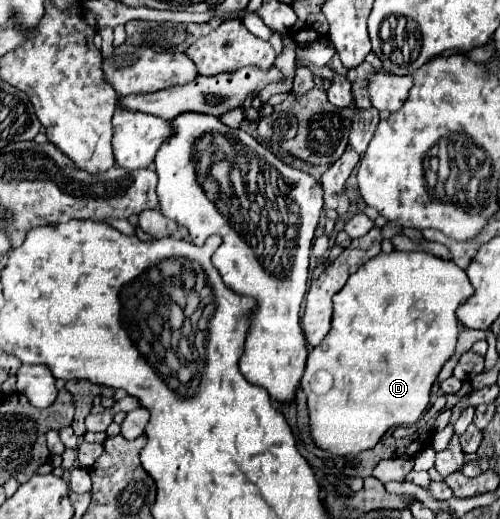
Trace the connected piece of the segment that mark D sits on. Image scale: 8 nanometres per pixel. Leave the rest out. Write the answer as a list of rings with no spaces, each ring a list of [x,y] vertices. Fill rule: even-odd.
[[[391,251],[391,253],[379,253],[377,257],[369,259],[363,263],[345,283],[345,287],[333,297],[333,323],[331,331],[327,337],[311,349],[307,357],[307,367],[305,375],[301,379],[301,387],[307,393],[307,405],[309,405],[309,419],[311,419],[311,437],[321,449],[331,451],[333,455],[349,455],[349,453],[359,453],[365,451],[367,447],[373,447],[387,429],[397,427],[397,425],[413,425],[421,419],[429,405],[429,391],[443,367],[443,363],[453,355],[457,335],[459,335],[459,321],[457,321],[457,307],[469,299],[475,293],[471,281],[467,279],[465,269],[457,267],[451,259],[441,259],[425,251]]]

